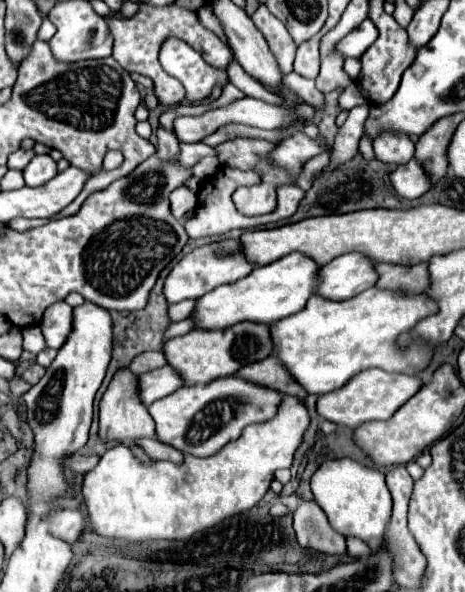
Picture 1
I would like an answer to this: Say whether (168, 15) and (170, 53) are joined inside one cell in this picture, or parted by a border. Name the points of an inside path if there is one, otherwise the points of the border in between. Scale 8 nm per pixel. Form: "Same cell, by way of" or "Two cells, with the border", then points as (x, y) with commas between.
Two cells, with the border (179, 80), (170, 77), (170, 74), (167, 74), (161, 66), (159, 54), (162, 45), (169, 38), (178, 38), (180, 41), (189, 44), (198, 53)

